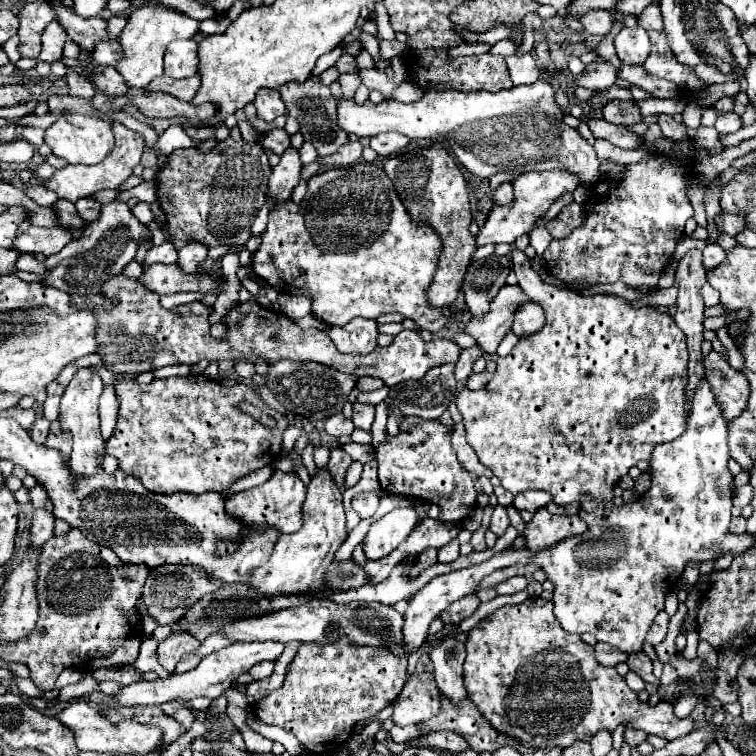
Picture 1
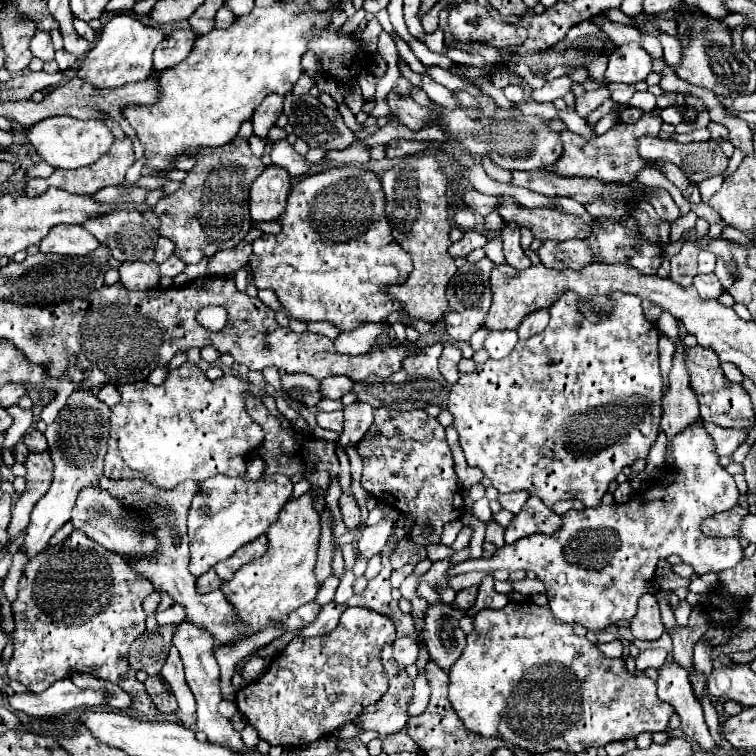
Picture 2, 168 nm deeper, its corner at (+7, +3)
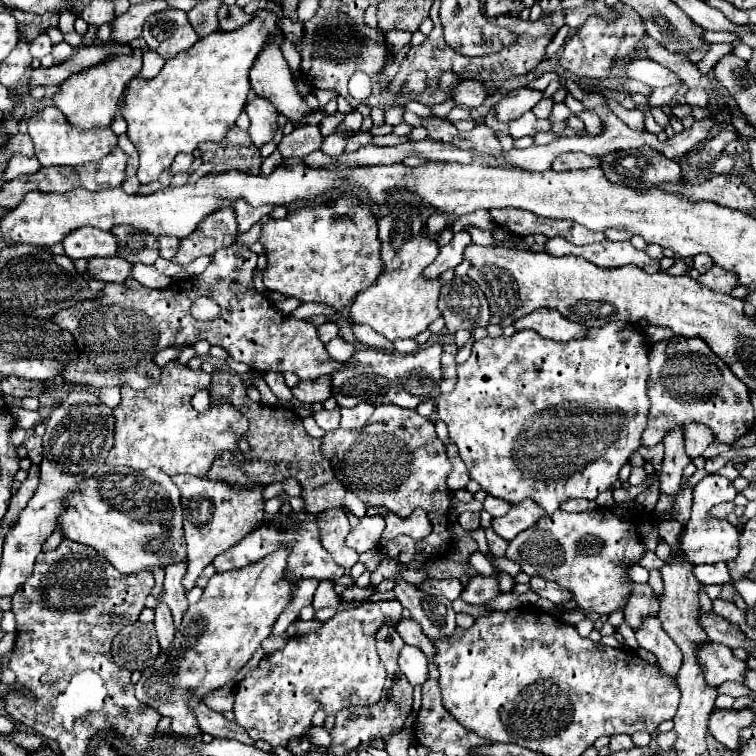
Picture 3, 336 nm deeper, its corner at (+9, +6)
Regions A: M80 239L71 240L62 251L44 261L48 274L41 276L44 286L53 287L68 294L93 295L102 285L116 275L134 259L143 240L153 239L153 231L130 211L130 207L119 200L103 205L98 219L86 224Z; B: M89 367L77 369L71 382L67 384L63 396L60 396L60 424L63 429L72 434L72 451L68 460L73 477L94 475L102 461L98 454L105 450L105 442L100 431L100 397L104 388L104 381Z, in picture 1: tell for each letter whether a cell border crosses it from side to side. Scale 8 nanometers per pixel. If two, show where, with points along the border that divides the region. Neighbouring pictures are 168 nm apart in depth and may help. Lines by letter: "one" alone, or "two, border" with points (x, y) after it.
A: one
B: one

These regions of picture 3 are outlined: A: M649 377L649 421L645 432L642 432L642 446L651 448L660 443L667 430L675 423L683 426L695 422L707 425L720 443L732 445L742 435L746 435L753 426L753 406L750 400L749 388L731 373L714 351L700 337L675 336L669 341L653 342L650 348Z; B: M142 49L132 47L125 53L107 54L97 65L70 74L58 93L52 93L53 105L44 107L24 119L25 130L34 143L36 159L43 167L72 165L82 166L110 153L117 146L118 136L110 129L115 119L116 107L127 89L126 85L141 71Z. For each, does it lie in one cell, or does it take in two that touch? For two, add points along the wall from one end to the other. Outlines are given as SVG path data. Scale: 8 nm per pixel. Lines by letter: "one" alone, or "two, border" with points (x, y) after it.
A: one
B: two, border (54, 104), (76, 126), (82, 128), (108, 126)

